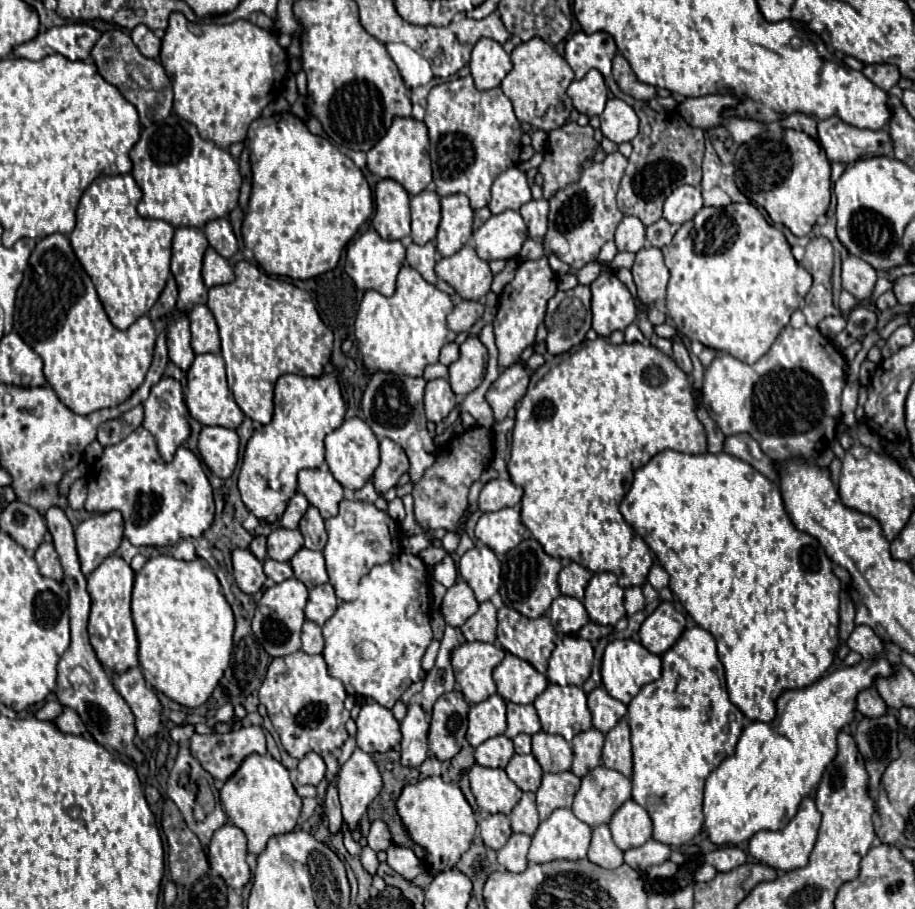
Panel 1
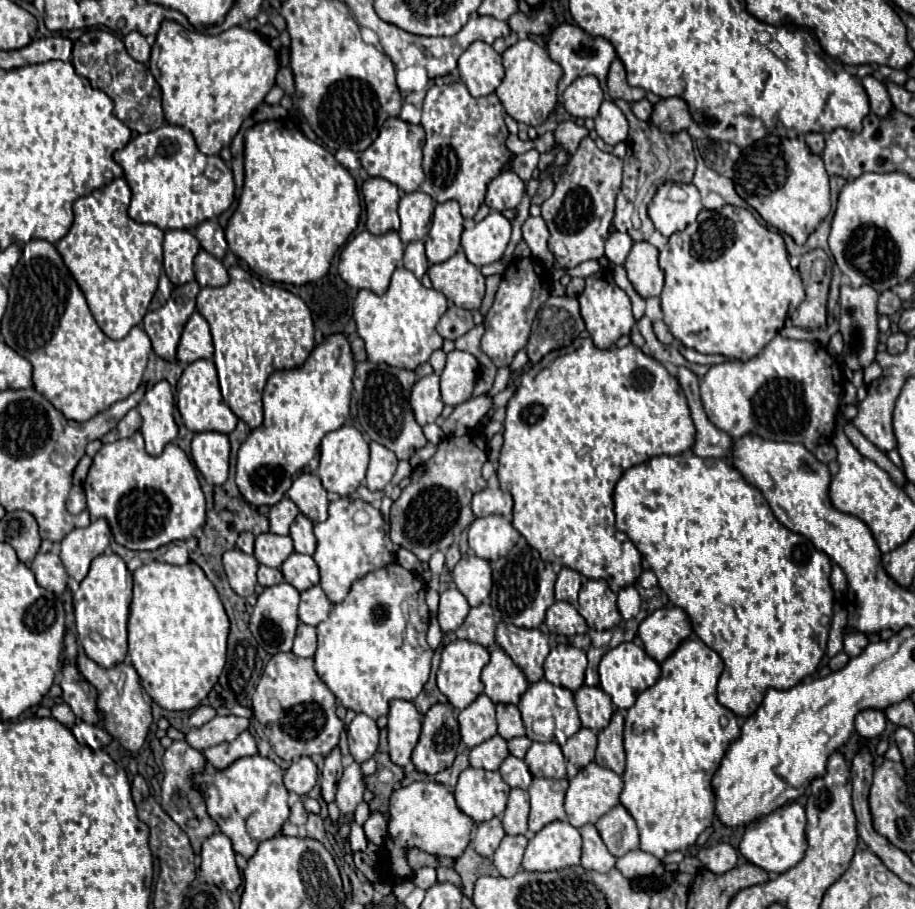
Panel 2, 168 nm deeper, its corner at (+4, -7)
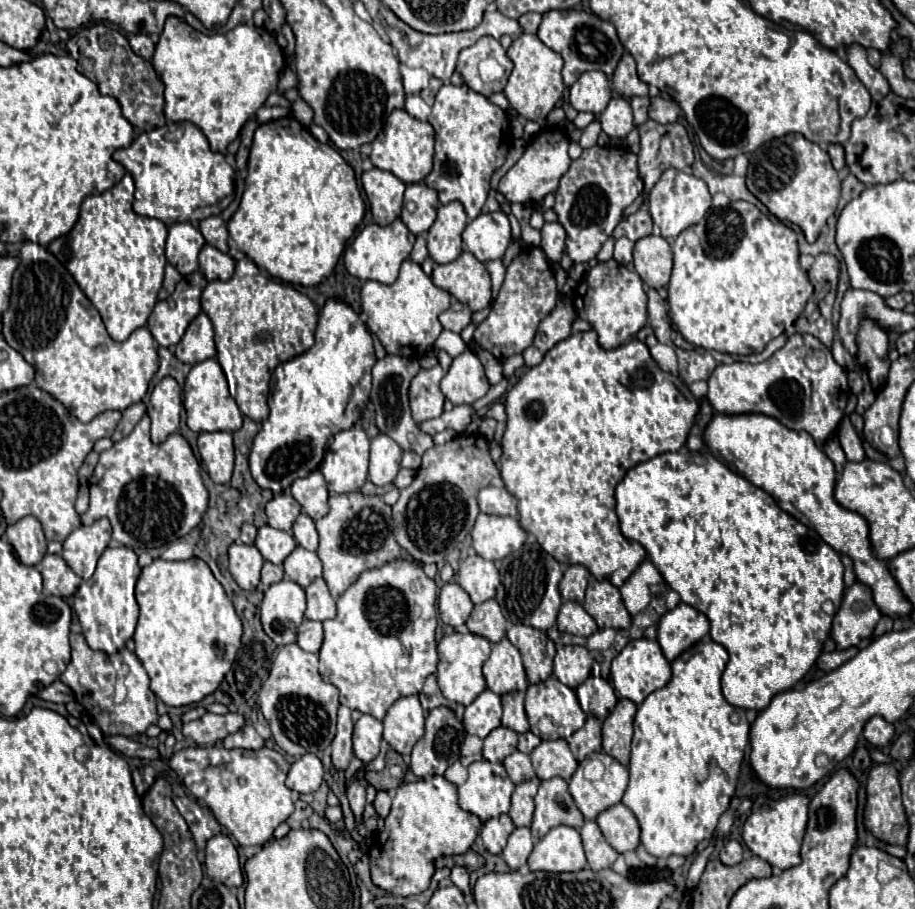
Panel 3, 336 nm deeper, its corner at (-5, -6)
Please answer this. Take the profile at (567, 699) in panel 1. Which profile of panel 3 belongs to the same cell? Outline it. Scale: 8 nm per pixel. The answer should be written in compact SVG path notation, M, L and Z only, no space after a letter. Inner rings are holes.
M548 677L546 681L528 687L528 691L526 691L526 715L530 721L530 731L538 737L554 734L554 737L558 737L558 739L568 739L572 733L576 733L586 723L586 713L582 711L574 689L560 683L556 677Z

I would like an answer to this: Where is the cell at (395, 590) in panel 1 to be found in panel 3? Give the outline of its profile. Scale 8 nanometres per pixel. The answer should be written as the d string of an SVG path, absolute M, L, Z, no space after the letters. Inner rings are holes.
M394 559L384 567L362 573L342 597L338 597L338 613L324 623L324 643L318 653L322 677L336 685L340 691L340 703L368 713L378 721L384 719L390 705L408 695L418 695L428 675L436 673L436 583L424 575L424 571L406 559Z

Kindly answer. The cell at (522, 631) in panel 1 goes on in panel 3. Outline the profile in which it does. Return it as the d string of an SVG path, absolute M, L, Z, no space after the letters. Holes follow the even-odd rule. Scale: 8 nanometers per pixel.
M516 623L508 627L506 637L520 651L530 683L540 683L552 675L552 659L556 649L544 631Z

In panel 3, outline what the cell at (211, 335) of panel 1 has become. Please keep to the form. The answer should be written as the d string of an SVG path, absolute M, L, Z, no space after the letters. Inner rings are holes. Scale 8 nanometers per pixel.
M200 313L186 329L184 337L176 345L174 355L184 363L200 363L206 359L216 357L216 345L214 345L214 327L210 325L210 319L206 313Z

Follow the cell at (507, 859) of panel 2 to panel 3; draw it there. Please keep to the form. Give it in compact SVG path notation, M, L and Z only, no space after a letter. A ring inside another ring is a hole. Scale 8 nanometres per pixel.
M528 827L514 829L508 837L508 845L502 851L502 859L510 869L520 869L526 865L528 855L532 853L532 833Z

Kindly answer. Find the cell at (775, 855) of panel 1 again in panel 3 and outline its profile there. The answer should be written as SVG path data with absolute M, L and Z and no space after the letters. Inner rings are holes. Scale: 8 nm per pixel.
M794 793L778 801L758 797L758 801L752 805L752 815L748 817L744 825L742 837L752 853L768 861L772 867L778 867L784 871L802 863L800 845L804 839L806 823L808 823L808 797L806 795Z

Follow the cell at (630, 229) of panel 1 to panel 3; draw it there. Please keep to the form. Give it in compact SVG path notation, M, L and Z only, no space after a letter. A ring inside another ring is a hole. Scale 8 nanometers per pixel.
M620 237L616 239L616 247L614 247L614 259L622 265L632 261L632 251L634 251L634 241L630 241L628 237Z

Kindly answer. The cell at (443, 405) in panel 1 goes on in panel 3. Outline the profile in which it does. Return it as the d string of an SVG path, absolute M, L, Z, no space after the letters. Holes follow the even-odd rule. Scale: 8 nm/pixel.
M436 365L432 369L422 369L418 377L414 377L410 385L410 409L418 423L442 415L444 395L440 391L440 381L444 375L444 369Z

